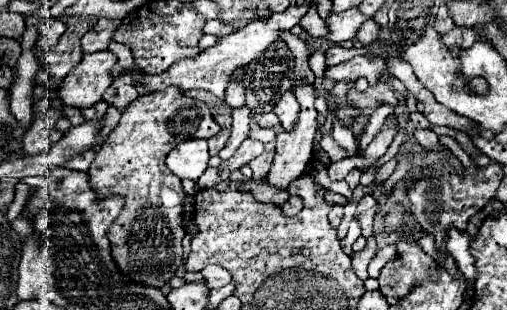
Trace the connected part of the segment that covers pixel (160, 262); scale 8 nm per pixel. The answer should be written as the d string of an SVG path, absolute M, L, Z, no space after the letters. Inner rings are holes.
M169 86L167 90L161 92L151 92L135 98L125 110L119 120L119 124L113 128L113 132L107 136L107 142L101 146L97 152L97 158L93 160L89 168L89 178L91 186L101 194L123 194L125 196L125 206L119 214L119 218L111 224L109 228L109 240L111 240L111 250L117 266L129 276L135 278L135 282L159 286L163 294L169 294L169 278L175 274L175 270L183 264L183 248L181 240L185 236L183 228L183 186L181 180L175 178L165 166L165 156L167 152L177 146L179 142L191 140L191 138L211 138L219 134L221 126L215 122L215 118L209 112L207 104L197 102L195 98L189 98L183 94L179 86Z

